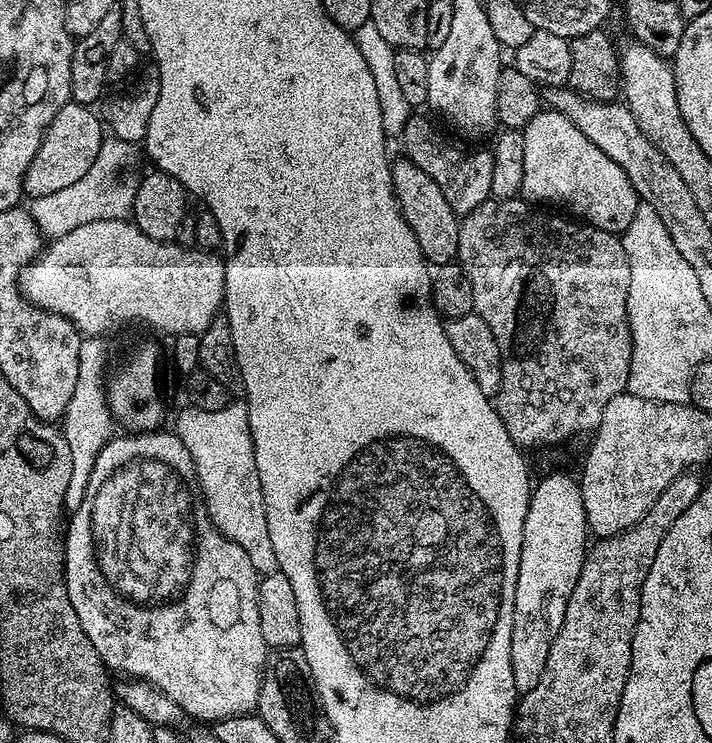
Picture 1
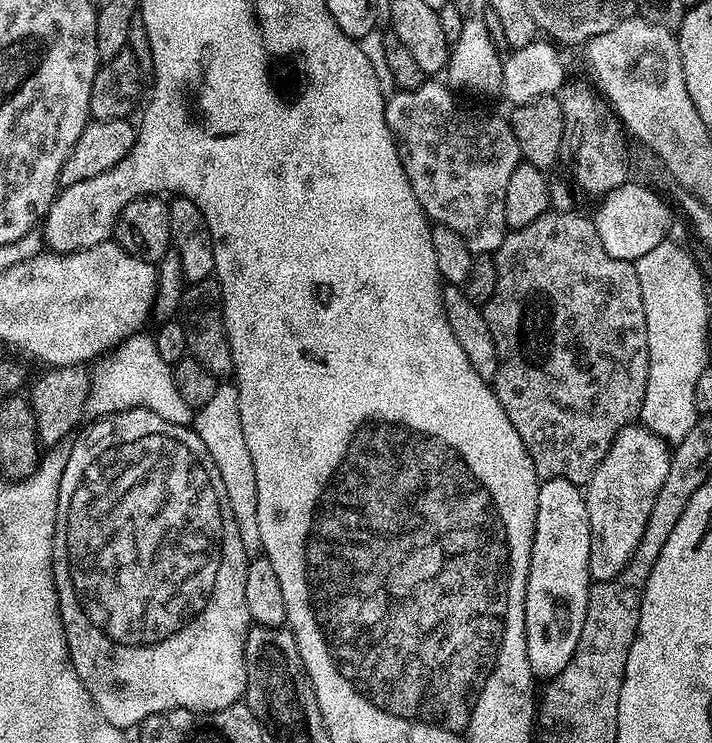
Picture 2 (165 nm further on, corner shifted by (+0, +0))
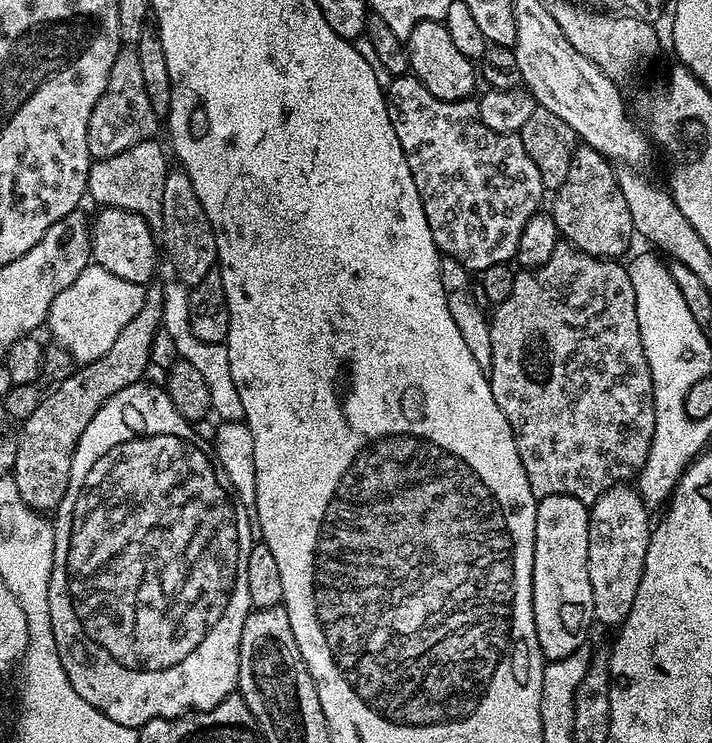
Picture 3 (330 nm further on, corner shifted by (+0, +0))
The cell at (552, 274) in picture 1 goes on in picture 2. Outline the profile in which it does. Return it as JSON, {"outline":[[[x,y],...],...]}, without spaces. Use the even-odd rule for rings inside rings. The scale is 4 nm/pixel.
{"outline":[[[549,210],[542,218],[534,218],[530,226],[509,231],[504,237],[502,246],[494,253],[496,262],[496,285],[494,294],[482,305],[486,318],[486,326],[490,326],[490,334],[494,338],[494,346],[498,350],[498,370],[494,381],[494,391],[498,402],[502,402],[502,410],[506,410],[506,418],[510,418],[510,426],[518,430],[518,438],[522,438],[522,446],[530,454],[534,462],[536,479],[543,482],[562,478],[566,482],[587,485],[593,470],[606,458],[614,438],[622,429],[627,428],[640,415],[640,407],[646,394],[646,378],[650,370],[650,350],[646,338],[646,310],[642,306],[642,286],[638,286],[638,274],[635,263],[631,260],[610,258],[602,247],[602,238],[598,238],[598,230],[591,219],[579,216],[576,210]]]}

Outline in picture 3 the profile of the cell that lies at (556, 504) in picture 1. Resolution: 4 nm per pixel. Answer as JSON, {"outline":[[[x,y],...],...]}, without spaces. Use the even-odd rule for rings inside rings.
{"outline":[[[566,494],[539,497],[536,505],[536,537],[534,538],[534,570],[532,571],[532,605],[534,626],[538,630],[538,646],[545,661],[561,660],[574,654],[589,642],[588,631],[594,628],[594,594],[590,590],[588,569],[589,505]]]}

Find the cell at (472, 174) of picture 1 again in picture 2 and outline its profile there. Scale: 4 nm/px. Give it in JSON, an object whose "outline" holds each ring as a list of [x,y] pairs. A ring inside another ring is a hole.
{"outline":[[[425,82],[414,90],[398,90],[394,95],[387,97],[384,105],[386,122],[390,126],[392,136],[396,139],[396,149],[400,155],[402,166],[406,170],[406,178],[410,178],[410,186],[414,190],[414,198],[422,206],[422,210],[427,214],[429,221],[435,222],[441,228],[449,228],[459,234],[466,242],[466,246],[473,254],[494,254],[502,246],[504,237],[508,235],[510,229],[506,222],[506,186],[510,183],[510,174],[522,162],[518,138],[514,134],[511,123],[500,116],[491,116],[488,112],[479,112],[476,108],[471,108],[468,104],[463,104],[461,97],[447,83],[432,84],[436,82]]]}

